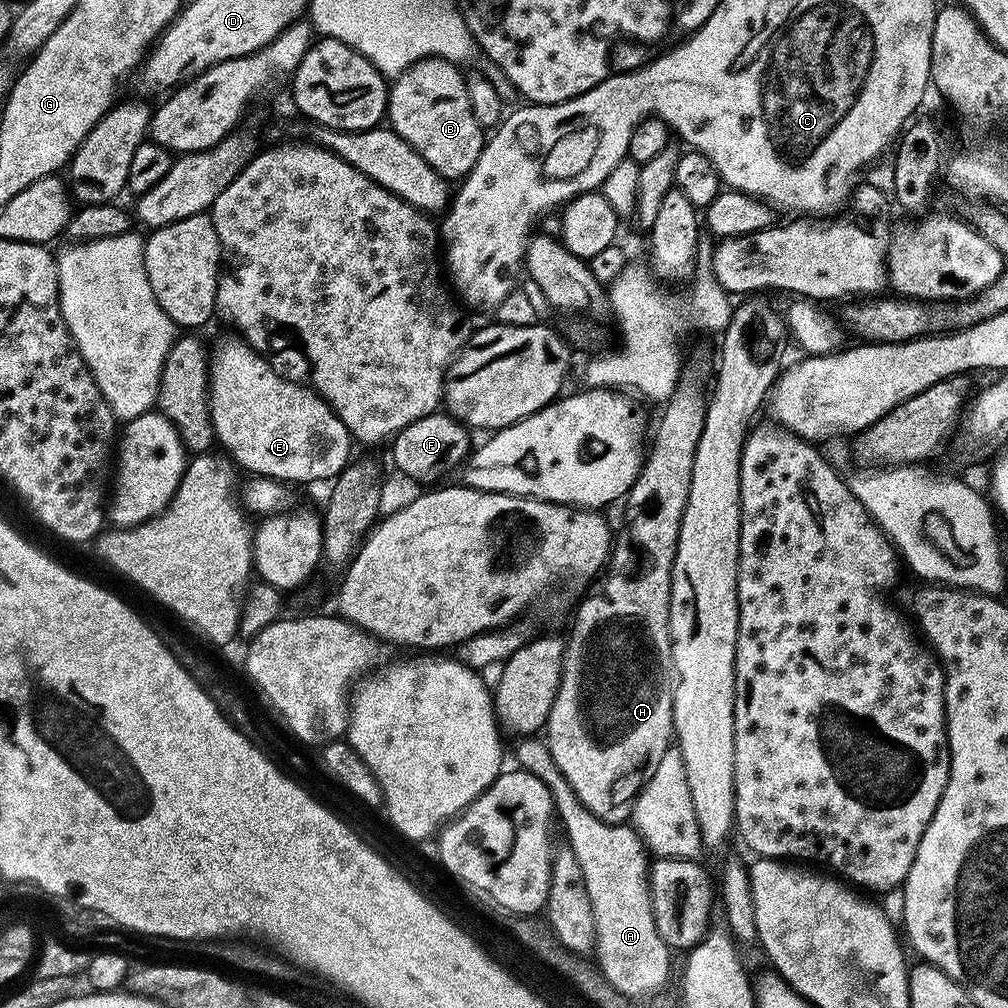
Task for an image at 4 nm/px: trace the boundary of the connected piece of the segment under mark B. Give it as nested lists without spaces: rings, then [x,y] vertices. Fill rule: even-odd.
[[[428,56],[395,77],[388,90],[386,120],[392,131],[411,148],[417,148],[422,158],[449,182],[468,175],[478,162],[486,141],[485,129],[475,120],[471,110],[465,77],[465,73],[449,60]]]

